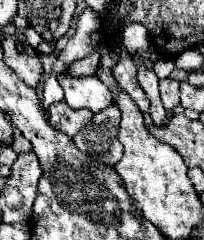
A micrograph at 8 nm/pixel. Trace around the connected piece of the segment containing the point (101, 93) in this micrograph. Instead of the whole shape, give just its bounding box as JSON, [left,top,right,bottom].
[57,75,113,113]

